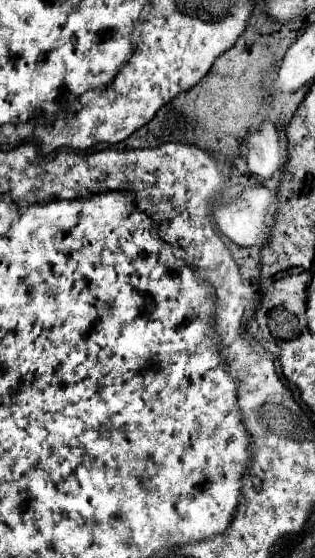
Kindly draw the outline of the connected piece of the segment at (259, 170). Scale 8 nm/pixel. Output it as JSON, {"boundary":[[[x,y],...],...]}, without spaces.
{"boundary":[[[261,123],[261,127],[249,135],[249,171],[263,183],[269,183],[277,175],[281,175],[285,161],[287,153],[279,145],[275,125]]]}

